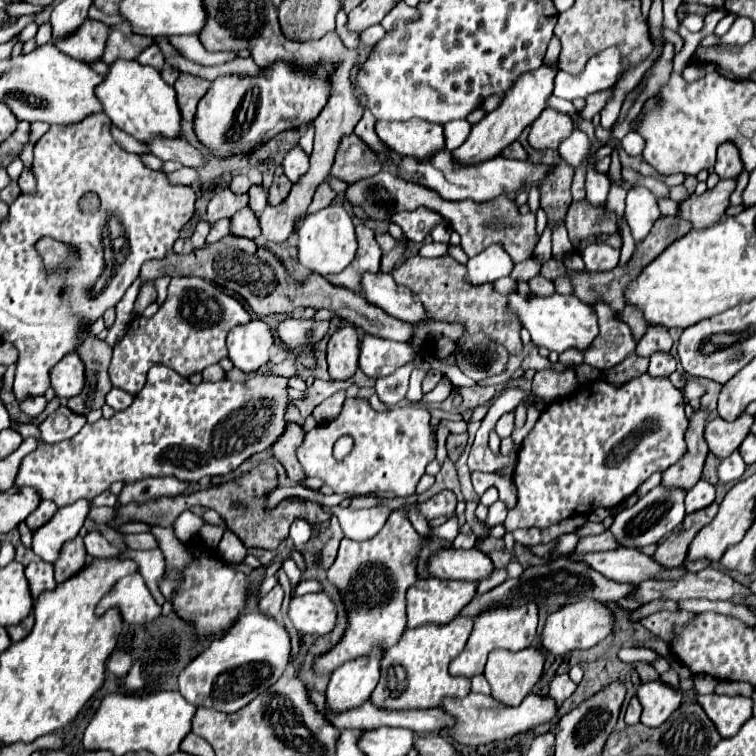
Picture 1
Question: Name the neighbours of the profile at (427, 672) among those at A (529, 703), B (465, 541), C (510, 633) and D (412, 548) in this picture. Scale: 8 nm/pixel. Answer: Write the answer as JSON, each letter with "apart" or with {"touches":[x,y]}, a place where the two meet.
{"A":{"touches":[453,696]},"B":"apart","C":{"touches":[459,654]},"D":{"touches":[397,640]}}

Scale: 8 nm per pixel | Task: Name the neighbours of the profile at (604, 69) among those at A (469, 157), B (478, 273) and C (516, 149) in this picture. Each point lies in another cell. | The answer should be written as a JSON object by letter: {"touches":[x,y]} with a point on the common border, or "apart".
{"A":{"touches":[554,82]},"B":"apart","C":"apart"}

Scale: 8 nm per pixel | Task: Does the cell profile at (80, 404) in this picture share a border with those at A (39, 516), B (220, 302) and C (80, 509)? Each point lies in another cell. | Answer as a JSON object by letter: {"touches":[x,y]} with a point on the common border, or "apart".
{"A":"apart","B":{"touches":[108,367]},"C":"apart"}

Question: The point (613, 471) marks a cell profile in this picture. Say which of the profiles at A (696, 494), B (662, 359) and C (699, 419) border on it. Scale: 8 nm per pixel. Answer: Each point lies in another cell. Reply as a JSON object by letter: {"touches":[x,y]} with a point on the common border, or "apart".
{"A":"apart","B":{"touches":[657,377]},"C":{"touches":[685,450]}}

